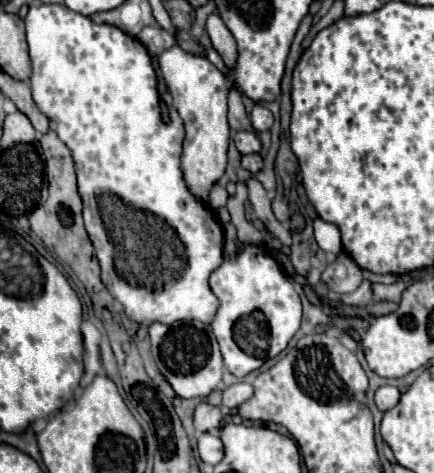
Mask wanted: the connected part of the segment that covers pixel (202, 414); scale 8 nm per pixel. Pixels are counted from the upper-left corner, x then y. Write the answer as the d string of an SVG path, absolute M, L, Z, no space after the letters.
M200 403L194 413L194 427L198 433L218 433L222 425L222 413L218 407Z

